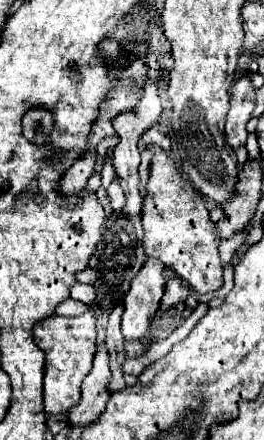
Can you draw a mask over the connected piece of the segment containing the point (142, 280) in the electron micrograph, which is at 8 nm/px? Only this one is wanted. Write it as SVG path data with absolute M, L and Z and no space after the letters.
M147 258L145 266L133 278L129 294L125 296L123 310L123 338L125 340L141 340L149 334L149 324L157 314L165 282L173 272L163 266L157 258Z

